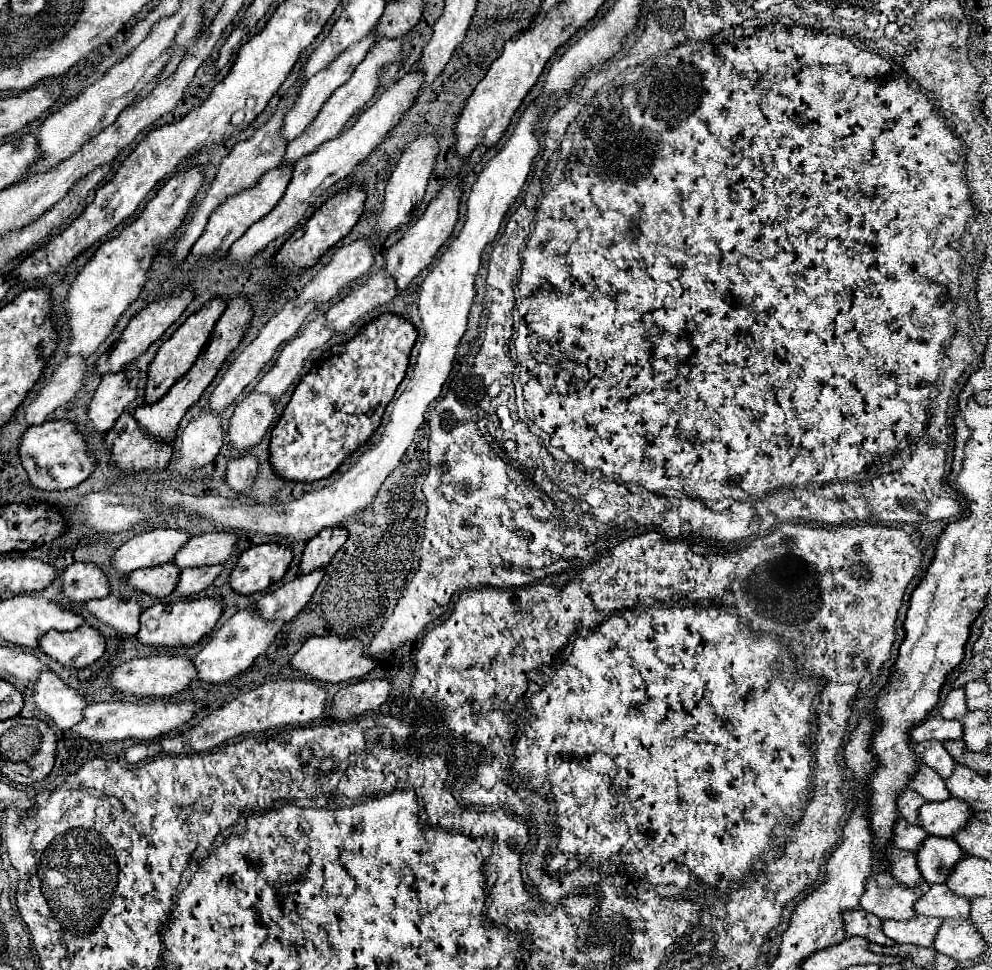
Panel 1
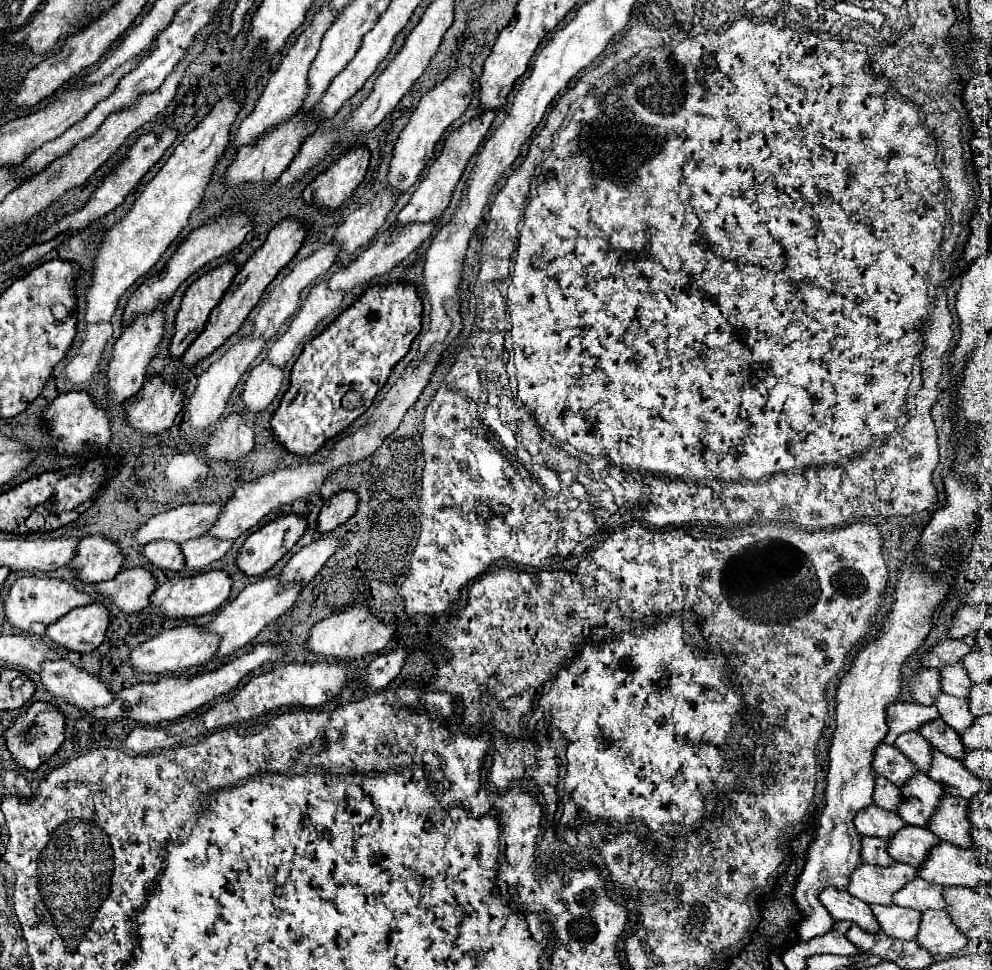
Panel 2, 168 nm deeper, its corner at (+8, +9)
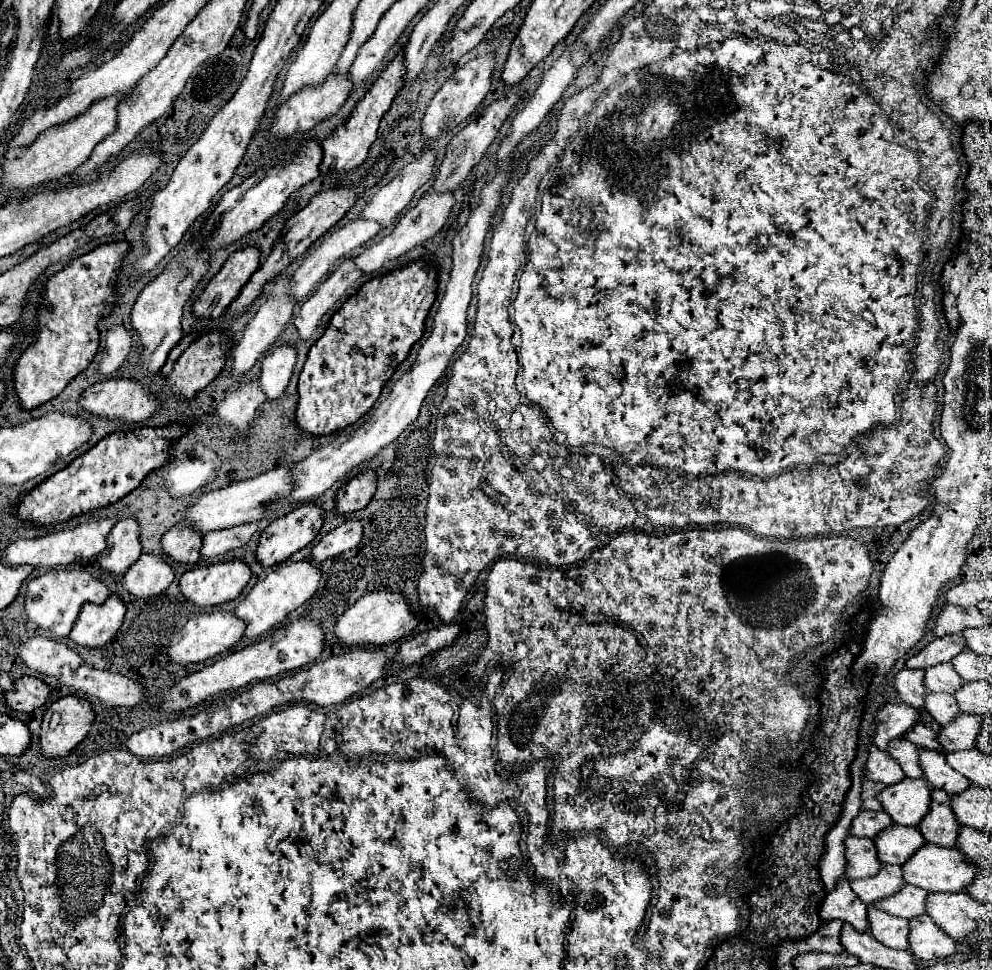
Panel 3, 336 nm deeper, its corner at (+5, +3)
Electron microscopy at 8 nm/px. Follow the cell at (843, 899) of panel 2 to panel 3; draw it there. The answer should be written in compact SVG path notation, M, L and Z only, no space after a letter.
M840 877L836 881L836 887L822 901L822 907L820 907L818 915L824 921L832 921L832 919L848 921L856 931L862 931L862 933L868 929L866 905L850 889L850 883L848 883L846 877Z

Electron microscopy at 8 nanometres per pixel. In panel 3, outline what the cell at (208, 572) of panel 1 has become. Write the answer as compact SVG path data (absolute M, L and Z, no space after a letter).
M246 523L236 525L230 529L218 529L214 533L206 533L204 545L202 545L202 557L222 557L232 549L238 549L250 541L250 537L256 533L258 523Z

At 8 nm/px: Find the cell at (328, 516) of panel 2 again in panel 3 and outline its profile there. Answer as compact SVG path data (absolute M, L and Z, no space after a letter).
M366 469L362 473L358 473L356 477L352 477L350 481L346 481L338 489L336 509L338 509L338 513L360 511L370 503L374 493L376 493L376 473Z

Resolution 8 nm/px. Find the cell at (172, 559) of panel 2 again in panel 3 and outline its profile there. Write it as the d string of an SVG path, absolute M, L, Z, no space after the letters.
M176 525L168 533L164 533L162 547L164 547L164 553L170 555L174 561L198 563L202 533L194 533L194 529L182 529L180 525Z

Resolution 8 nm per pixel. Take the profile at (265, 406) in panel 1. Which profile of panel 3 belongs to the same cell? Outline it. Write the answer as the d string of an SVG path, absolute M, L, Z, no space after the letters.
M280 345L274 347L270 355L262 361L262 375L260 375L260 385L268 399L280 399L290 377L292 369L296 363L296 347L294 345Z

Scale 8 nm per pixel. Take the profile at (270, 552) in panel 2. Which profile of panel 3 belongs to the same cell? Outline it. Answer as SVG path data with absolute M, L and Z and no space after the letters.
M306 503L288 515L278 517L260 535L260 545L256 549L258 561L264 567L272 567L288 559L318 535L322 523L324 511L314 503Z

